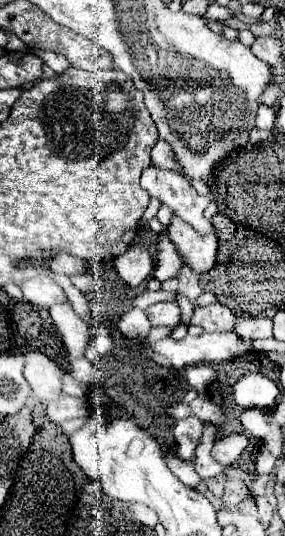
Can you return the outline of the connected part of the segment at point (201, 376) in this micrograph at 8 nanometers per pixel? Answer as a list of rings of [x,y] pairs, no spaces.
[[[185,366],[185,378],[191,388],[205,394],[207,386],[215,380],[215,370],[209,366]]]

